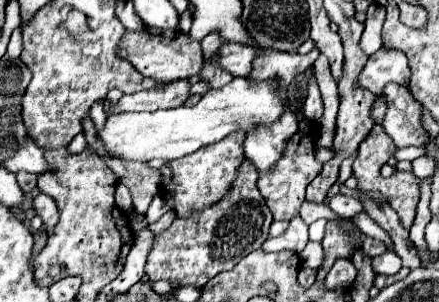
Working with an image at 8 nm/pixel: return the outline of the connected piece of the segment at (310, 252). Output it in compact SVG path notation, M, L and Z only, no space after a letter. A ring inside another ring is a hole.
M308 243L306 247L304 247L304 251L300 253L300 259L302 259L302 265L304 267L310 267L310 269L320 269L322 267L322 257L324 253L322 253L322 245L320 243Z

